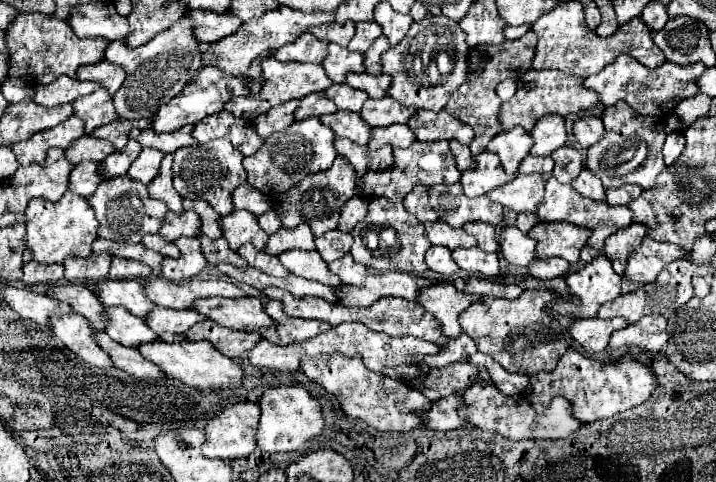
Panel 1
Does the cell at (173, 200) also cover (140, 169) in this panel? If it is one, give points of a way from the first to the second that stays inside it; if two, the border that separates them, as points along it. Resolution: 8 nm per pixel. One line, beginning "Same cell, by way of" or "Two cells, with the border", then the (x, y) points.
Two cells, with the border (147, 186), (158, 175), (165, 154)

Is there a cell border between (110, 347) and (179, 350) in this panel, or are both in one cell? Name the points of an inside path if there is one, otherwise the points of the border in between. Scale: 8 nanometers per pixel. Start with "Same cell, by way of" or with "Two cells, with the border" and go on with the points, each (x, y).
Two cells, with the border (138, 348), (138, 351), (147, 360), (152, 361), (154, 365), (157, 365), (157, 368), (162, 369), (162, 371), (165, 373), (165, 376)

